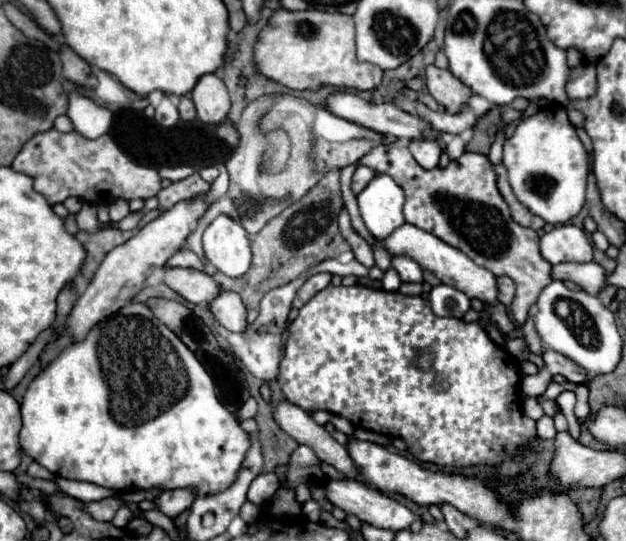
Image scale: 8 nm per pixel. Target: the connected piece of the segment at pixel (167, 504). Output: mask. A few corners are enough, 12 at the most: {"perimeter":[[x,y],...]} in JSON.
{"perimeter":[[190,488],[164,490],[156,508],[176,518],[194,502]]}

